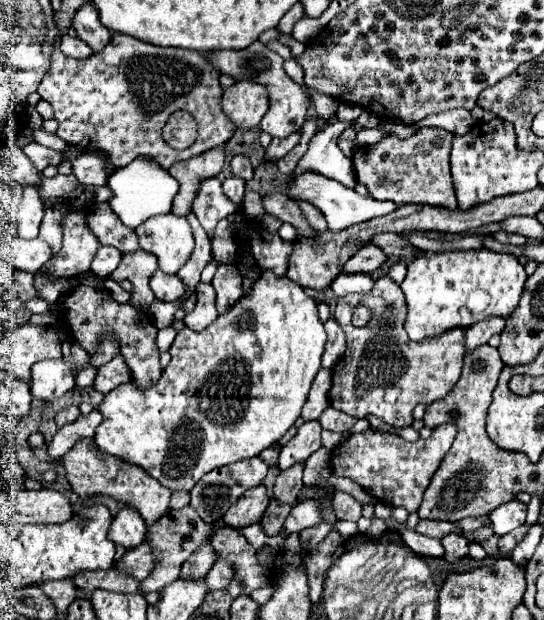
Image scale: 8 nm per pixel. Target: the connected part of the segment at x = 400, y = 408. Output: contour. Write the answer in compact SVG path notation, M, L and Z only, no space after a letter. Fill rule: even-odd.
M382 274L374 288L366 294L350 294L338 298L334 316L342 324L348 346L342 360L332 368L332 388L330 404L336 410L342 410L356 418L366 418L374 414L390 426L410 426L412 410L418 404L430 404L444 398L460 378L462 358L464 358L464 328L444 332L444 336L434 336L432 340L412 342L406 334L404 320L408 308L404 292L400 286L386 274ZM356 306L366 306L372 312L372 318L364 326L352 326L352 314ZM388 386L400 386L402 392L394 402L386 402L384 394Z

